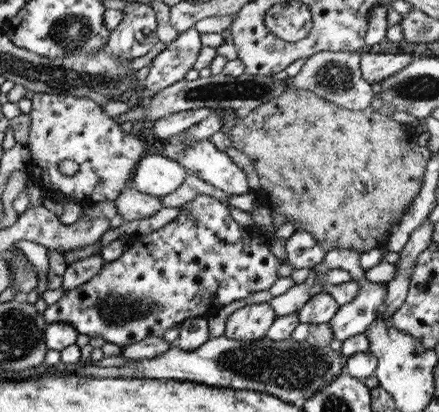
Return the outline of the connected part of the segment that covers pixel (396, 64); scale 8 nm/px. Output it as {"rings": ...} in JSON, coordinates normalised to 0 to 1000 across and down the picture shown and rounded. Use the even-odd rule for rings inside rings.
{"rings":[[[843,124],[822,131],[818,153],[822,189],[841,206],[861,204],[868,192],[904,177],[934,150],[938,150],[938,141],[920,129],[891,133],[891,129],[863,131]]]}

